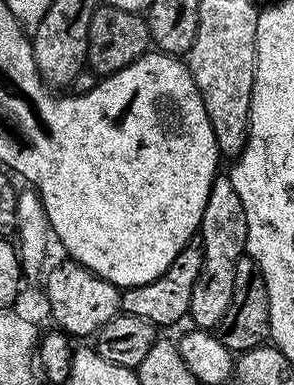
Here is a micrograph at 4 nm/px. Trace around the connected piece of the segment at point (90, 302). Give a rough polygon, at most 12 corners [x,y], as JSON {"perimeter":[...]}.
{"perimeter":[[70,259],[46,270],[47,305],[71,339],[121,312],[119,286]]}

